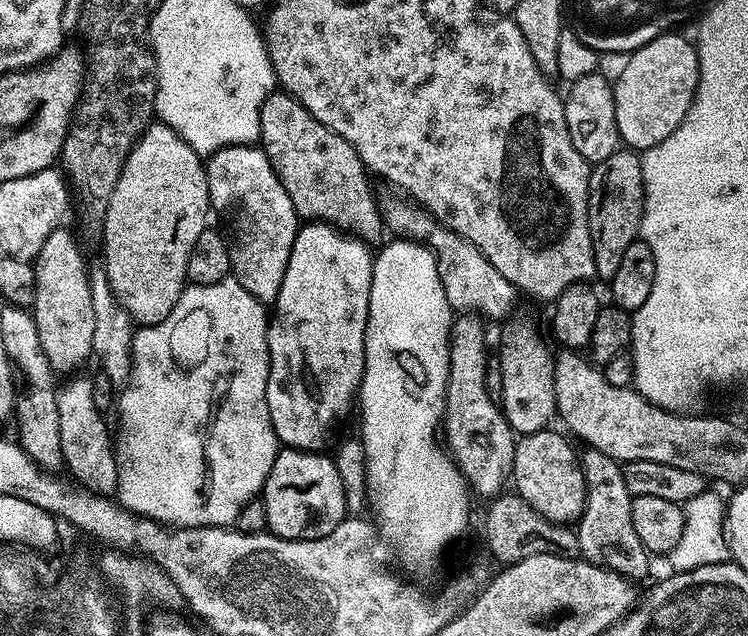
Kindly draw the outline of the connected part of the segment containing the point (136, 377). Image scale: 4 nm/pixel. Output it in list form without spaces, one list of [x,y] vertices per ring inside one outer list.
[[[229,278],[213,284],[192,284],[185,287],[178,298],[174,310],[162,322],[141,327],[134,336],[133,380],[132,390],[119,397],[118,408],[124,411],[124,424],[128,427],[128,445],[122,448],[123,460],[118,474],[118,486],[115,495],[119,503],[137,516],[149,516],[159,520],[165,526],[177,528],[227,528],[235,525],[238,510],[246,506],[246,502],[257,499],[263,493],[264,483],[270,474],[270,466],[274,466],[274,458],[278,451],[276,431],[270,422],[270,410],[266,402],[266,386],[268,385],[268,321],[270,312],[260,303],[250,290],[241,286],[235,278]]]

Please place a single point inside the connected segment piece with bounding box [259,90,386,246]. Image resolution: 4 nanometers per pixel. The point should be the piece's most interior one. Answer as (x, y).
(326, 179)

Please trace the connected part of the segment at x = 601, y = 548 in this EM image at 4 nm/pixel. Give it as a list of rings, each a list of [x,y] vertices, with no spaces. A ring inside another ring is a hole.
[[[585,447],[579,453],[580,469],[586,482],[586,506],[580,515],[576,537],[580,543],[580,556],[603,568],[609,568],[633,582],[648,572],[650,553],[642,546],[642,538],[634,531],[634,518],[630,518],[632,495],[626,488],[621,461],[602,454],[602,450]]]

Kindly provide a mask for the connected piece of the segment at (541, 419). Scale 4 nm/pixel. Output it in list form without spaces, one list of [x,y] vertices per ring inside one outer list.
[[[516,328],[504,336],[504,345],[498,353],[502,370],[502,398],[499,403],[513,432],[527,434],[542,432],[556,416],[554,394],[554,352],[532,328]]]

